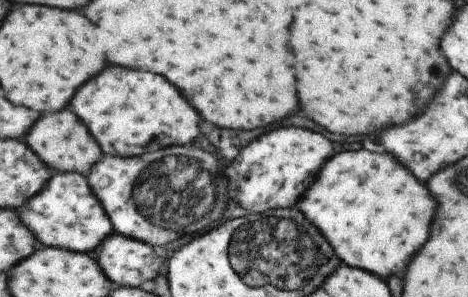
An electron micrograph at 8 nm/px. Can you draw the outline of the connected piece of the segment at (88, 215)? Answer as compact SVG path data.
M55 172L38 194L17 208L17 213L36 237L38 245L43 247L92 254L109 234L115 233L88 179L77 172Z

